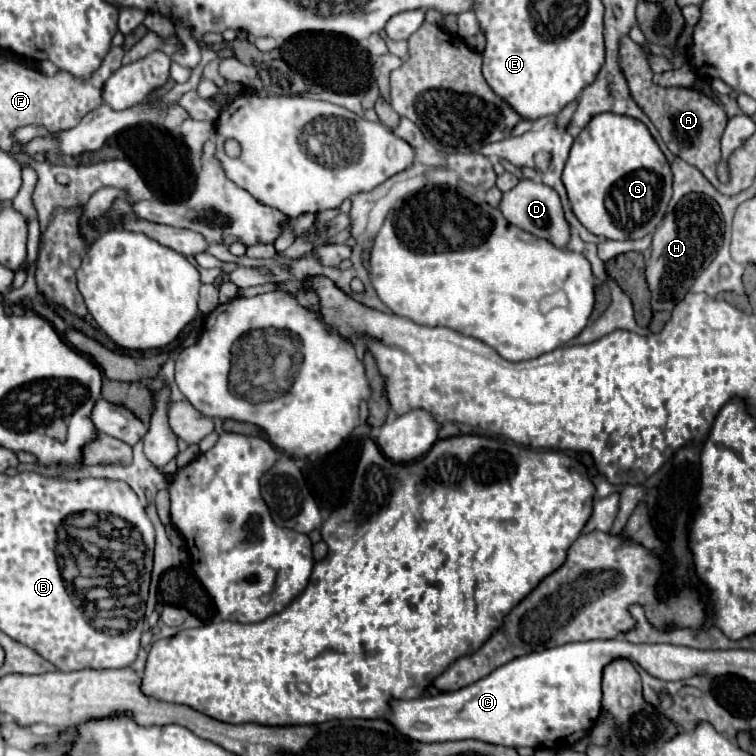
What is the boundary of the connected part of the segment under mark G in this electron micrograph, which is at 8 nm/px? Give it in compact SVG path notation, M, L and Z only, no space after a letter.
M604 112L594 116L574 138L562 174L570 206L580 224L608 240L652 234L672 198L672 172L656 140L640 120Z

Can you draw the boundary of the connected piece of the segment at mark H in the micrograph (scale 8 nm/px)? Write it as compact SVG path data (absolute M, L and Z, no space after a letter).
M704 194L684 196L672 214L666 216L664 224L654 232L652 238L652 258L646 266L646 280L650 286L652 310L672 310L672 306L682 300L684 292L692 280L714 260L716 252L722 246L724 238L724 220L716 200Z

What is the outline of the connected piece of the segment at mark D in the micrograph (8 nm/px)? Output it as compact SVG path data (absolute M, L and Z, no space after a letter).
M522 178L512 190L504 192L498 208L512 224L522 228L524 232L530 232L530 234L534 234L538 238L544 238L544 240L552 242L558 248L564 248L568 244L568 240L570 240L570 228L568 228L568 222L564 218L560 198L556 196L556 192L552 188L544 186L542 182Z

